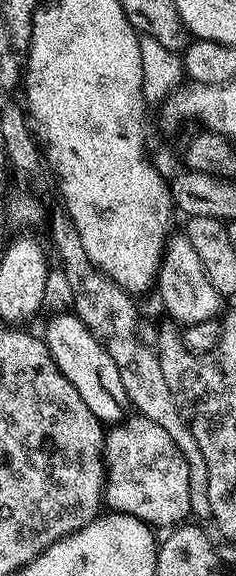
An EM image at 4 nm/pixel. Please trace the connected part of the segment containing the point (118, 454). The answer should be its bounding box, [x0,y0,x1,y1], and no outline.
[104,415,191,527]

